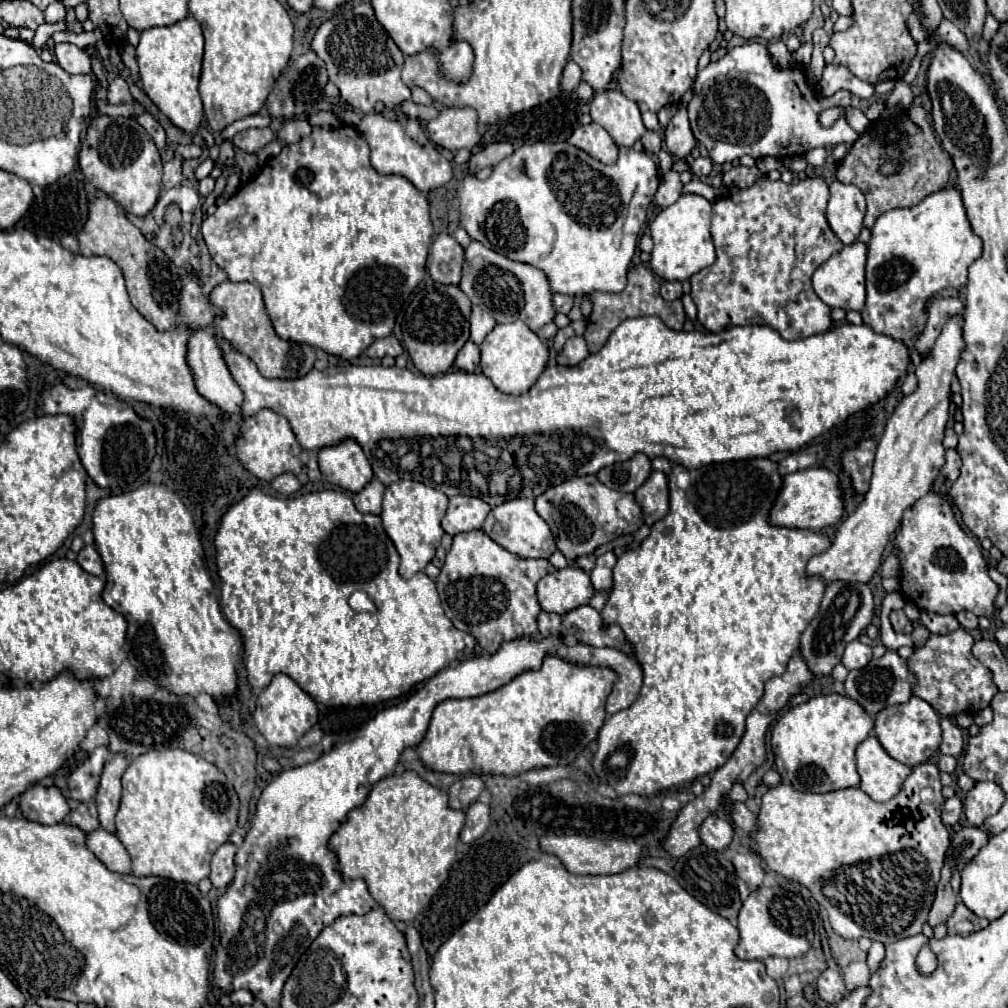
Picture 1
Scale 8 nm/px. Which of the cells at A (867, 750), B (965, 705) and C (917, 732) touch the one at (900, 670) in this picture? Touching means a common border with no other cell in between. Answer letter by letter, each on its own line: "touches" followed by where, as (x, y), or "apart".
A: apart
B: touches (913, 674)
C: touches (893, 704)

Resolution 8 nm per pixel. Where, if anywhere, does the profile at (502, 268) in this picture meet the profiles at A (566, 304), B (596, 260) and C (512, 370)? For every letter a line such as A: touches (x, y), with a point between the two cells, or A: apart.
A: touches (553, 303)
B: touches (517, 261)
C: touches (520, 321)

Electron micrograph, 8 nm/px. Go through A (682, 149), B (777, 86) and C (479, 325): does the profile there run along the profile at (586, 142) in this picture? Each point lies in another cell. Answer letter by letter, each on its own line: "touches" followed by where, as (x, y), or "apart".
A: apart
B: apart
C: apart

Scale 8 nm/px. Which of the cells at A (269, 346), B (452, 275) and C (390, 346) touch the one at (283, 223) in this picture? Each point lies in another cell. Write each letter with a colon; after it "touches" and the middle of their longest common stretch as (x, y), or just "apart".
A: touches (269, 315)
B: touches (428, 254)
C: touches (376, 340)

